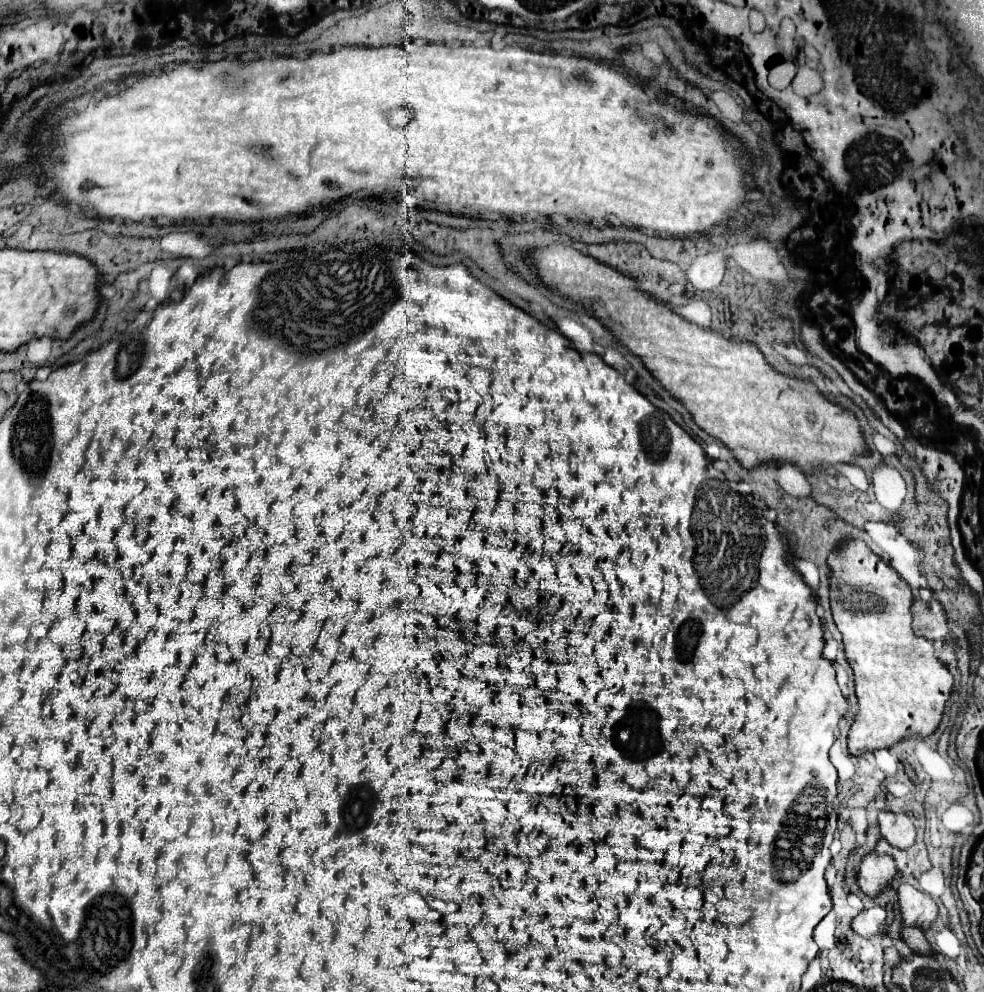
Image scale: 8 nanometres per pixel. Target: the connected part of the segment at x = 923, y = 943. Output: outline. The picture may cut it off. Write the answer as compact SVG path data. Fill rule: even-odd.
M903 928L901 930L901 936L903 936L905 944L909 948L913 948L913 952L931 956L931 944L927 942L927 938L925 938L925 934L923 934L921 928Z

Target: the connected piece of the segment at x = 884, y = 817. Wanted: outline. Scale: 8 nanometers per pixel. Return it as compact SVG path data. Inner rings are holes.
M893 812L879 814L879 828L883 838L899 850L907 850L915 844L915 826L903 814L893 814Z

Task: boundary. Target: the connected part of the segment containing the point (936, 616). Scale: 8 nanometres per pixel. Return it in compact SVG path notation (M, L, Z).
M915 600L913 604L913 628L917 634L931 638L931 640L939 640L945 638L949 634L949 620L947 620L947 612L943 610L939 600Z

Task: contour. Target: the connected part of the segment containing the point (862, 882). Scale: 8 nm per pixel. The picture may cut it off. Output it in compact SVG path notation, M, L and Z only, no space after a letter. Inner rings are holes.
M871 852L863 858L861 868L857 872L857 880L859 880L859 888L875 898L877 894L881 894L885 888L889 888L889 884L893 882L893 878L897 876L897 866L895 860L891 856L881 856L877 852Z

